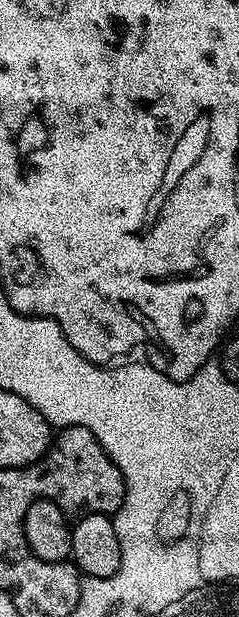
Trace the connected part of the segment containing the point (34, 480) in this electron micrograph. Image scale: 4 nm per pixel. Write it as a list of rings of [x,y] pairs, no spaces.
[[[69,424],[67,428],[61,428],[55,433],[51,448],[44,453],[44,457],[25,468],[20,468],[20,516],[26,518],[26,510],[35,500],[49,500],[58,505],[69,518],[79,518],[90,514],[102,514],[103,516],[114,514],[122,506],[124,501],[124,476],[118,470],[118,466],[102,450],[98,438],[90,434],[77,424]]]

